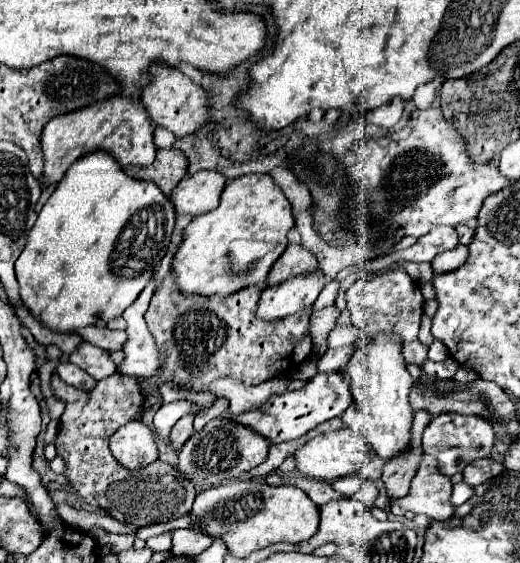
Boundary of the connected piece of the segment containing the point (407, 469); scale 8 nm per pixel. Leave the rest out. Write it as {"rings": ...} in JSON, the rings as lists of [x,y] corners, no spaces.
{"rings":[[[418,410],[414,414],[410,450],[406,450],[406,454],[400,454],[398,458],[392,458],[390,462],[384,464],[382,482],[386,486],[388,502],[394,502],[394,500],[406,496],[410,490],[410,482],[412,482],[412,478],[418,470],[418,464],[422,460],[420,442],[422,442],[422,430],[426,428],[426,422],[430,422],[430,414],[424,410]]]}

